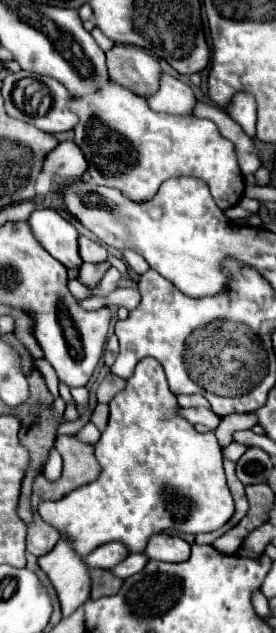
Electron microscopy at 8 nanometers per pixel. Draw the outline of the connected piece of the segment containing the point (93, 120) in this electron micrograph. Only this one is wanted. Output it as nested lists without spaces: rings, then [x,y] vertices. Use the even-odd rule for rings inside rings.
[[[113,81],[91,97],[71,99],[69,107],[79,115],[75,143],[89,163],[89,175],[95,185],[119,189],[133,201],[149,201],[165,179],[193,175],[209,185],[221,209],[229,209],[241,201],[245,181],[237,165],[235,147],[221,137],[213,121],[157,113],[149,109],[145,99]]]

